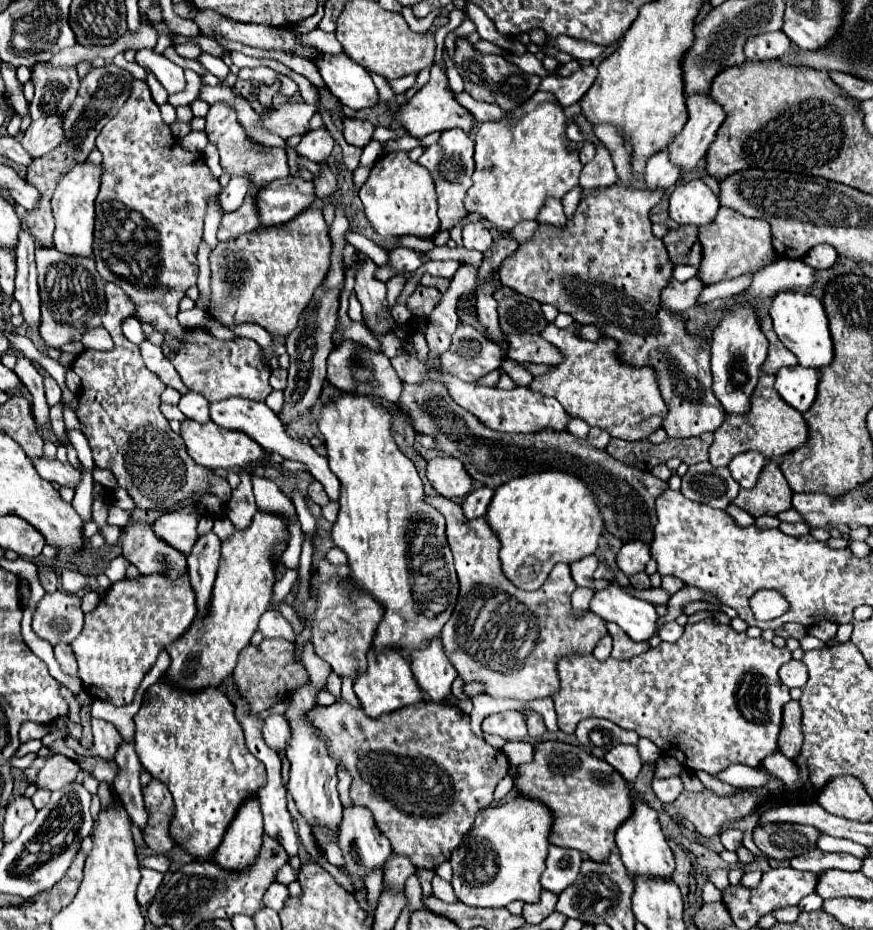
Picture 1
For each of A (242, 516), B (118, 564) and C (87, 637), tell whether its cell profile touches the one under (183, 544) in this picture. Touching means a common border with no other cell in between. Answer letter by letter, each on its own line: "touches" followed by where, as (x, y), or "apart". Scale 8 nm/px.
A: apart
B: apart
C: apart

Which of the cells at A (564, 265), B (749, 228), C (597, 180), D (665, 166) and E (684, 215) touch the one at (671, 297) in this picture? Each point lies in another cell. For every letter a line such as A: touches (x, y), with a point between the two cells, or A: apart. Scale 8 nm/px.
A: touches (661, 301)
B: touches (700, 281)
C: apart
D: apart
E: apart

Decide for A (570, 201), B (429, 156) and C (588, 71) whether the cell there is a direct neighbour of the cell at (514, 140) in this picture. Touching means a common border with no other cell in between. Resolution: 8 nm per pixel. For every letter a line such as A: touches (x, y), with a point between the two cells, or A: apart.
A: touches (569, 191)
B: touches (472, 174)
C: touches (554, 95)

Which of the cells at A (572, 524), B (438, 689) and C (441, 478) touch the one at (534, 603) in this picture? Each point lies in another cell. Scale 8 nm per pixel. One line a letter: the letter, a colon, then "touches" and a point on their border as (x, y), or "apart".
A: touches (501, 565)
B: touches (447, 656)
C: touches (448, 498)

